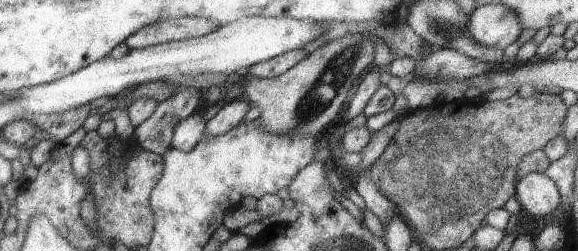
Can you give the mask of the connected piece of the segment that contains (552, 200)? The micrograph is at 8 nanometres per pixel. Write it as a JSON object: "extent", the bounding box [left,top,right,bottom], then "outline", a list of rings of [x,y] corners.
{"extent":[515,173,561,219],"outline":[[[544,173],[525,174],[516,180],[515,188],[520,207],[535,219],[551,214],[561,202],[555,184]]]}

